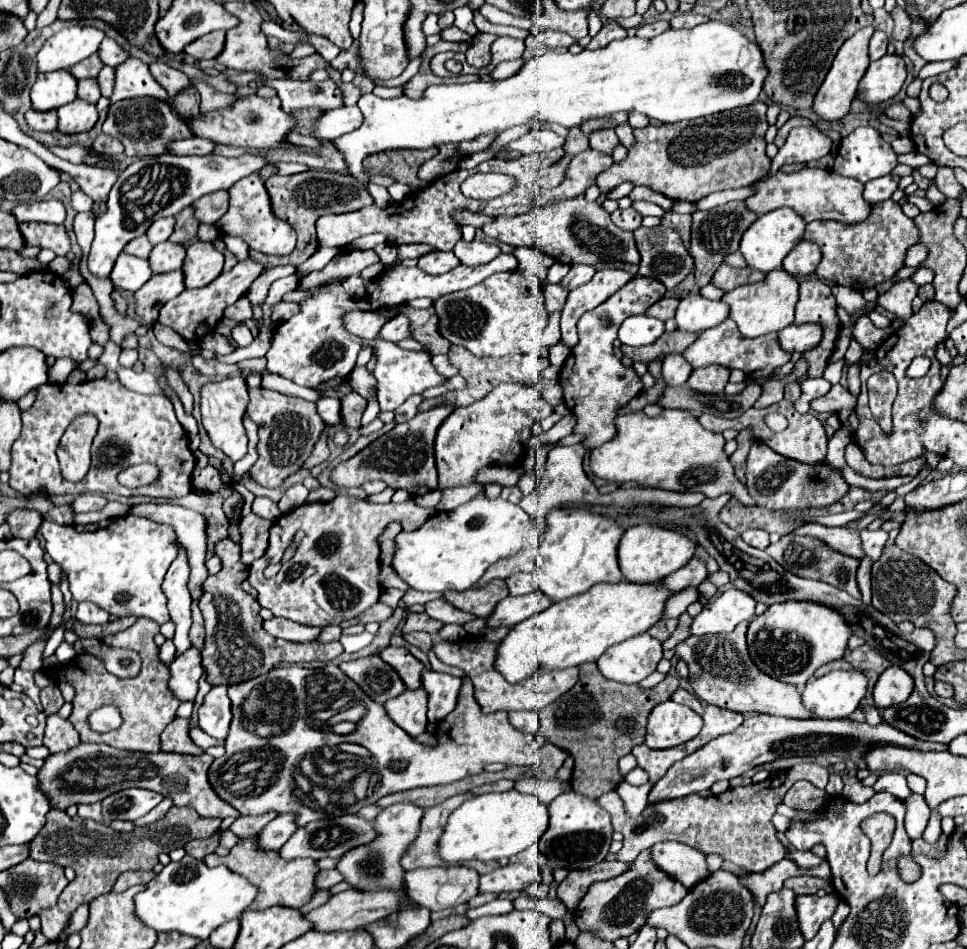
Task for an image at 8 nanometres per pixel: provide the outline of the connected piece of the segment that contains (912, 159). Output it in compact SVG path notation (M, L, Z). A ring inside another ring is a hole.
M919 152L903 154L903 156L899 156L899 162L903 162L903 164L909 164L911 168L917 168L917 166L921 166L921 164L933 164L933 160L929 160L925 154L921 156Z

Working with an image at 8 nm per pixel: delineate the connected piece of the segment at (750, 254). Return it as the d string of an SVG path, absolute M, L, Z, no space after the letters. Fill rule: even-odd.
M779 208L775 212L767 212L763 216L759 216L743 234L741 244L739 244L739 252L743 254L743 258L747 260L747 266L753 270L761 270L761 272L771 272L775 268L781 268L783 258L803 240L803 230L805 230L805 222L799 214L791 212L789 208Z

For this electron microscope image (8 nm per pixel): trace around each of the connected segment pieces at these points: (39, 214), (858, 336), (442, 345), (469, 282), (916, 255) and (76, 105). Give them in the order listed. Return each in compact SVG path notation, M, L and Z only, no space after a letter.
M43 200L43 202L25 202L13 208L11 212L17 222L47 222L47 224L63 224L65 208L59 200Z
M859 316L853 328L853 338L863 346L863 348L879 348L879 344L885 340L887 332L879 330L873 326L869 316Z
M433 308L427 310L407 310L407 316L411 320L411 336L419 344L423 344L431 356L435 354L447 354L449 342L443 340L437 332L437 316Z
M499 254L495 260L491 260L485 266L479 268L467 268L459 264L455 270L431 276L423 274L419 268L405 268L397 266L391 270L389 276L383 276L381 280L363 280L361 276L349 276L345 280L331 280L319 288L313 288L315 292L311 298L301 302L301 312L289 318L287 322L279 324L273 332L271 348L267 352L267 370L273 374L279 374L283 378L289 378L291 382L299 386L307 386L313 390L325 390L335 386L333 382L345 380L349 372L353 370L357 362L357 352L361 348L361 338L349 334L343 328L341 312L349 311L377 311L383 306L397 306L405 304L413 298L439 298L443 294L455 292L455 290L467 290L479 282L483 282L487 276L497 272L507 272L517 268L517 258L513 254Z
M921 244L910 247L906 253L904 266L916 267L927 257L927 248Z
M73 100L57 110L59 124L57 132L61 134L81 134L89 132L97 122L97 108L91 104L85 104L83 100Z

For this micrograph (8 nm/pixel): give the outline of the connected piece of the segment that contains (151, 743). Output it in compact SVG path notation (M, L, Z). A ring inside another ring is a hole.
M143 616L131 628L103 638L105 644L123 646L123 648L135 650L141 656L141 660L143 660L141 672L135 678L123 678L123 680L119 678L117 682L113 682L115 678L105 670L103 660L93 654L87 654L87 652L79 654L69 664L49 668L49 676L55 682L69 682L75 688L73 710L68 719L71 724L75 724L75 730L79 732L81 742L111 744L113 748L133 750L133 752L159 752L159 736L167 728L167 724L171 724L175 720L175 710L177 710L179 702L175 700L175 696L167 688L167 664L163 664L159 660L159 656L157 656L159 648L153 640L157 632L159 632L159 624L155 620ZM105 704L113 704L115 708L119 708L123 724L119 726L119 730L111 730L105 734L99 734L95 730L91 732L89 730L91 726L87 724L89 714L95 708L101 708Z

